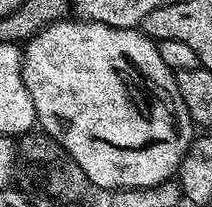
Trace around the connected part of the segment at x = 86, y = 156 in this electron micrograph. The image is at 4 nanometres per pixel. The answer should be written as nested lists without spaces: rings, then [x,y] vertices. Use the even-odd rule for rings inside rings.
[[[72,18],[46,26],[23,45],[24,81],[34,102],[36,124],[66,149],[82,170],[84,180],[96,188],[158,186],[158,182],[179,173],[182,158],[192,145],[194,125],[182,94],[178,94],[176,73],[162,62],[156,45],[157,41],[136,28],[115,28]]]

